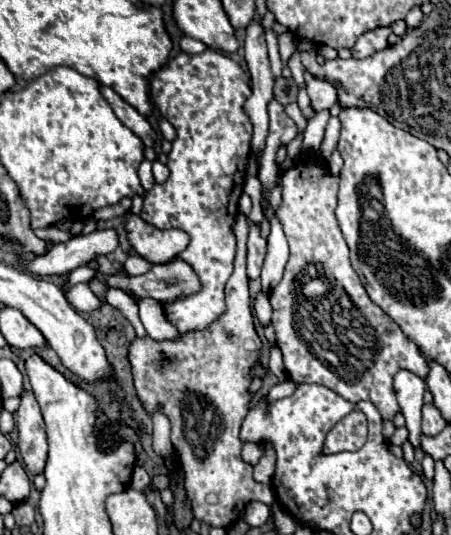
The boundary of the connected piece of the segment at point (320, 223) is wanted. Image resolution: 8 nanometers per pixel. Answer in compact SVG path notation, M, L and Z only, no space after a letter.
M302 153L298 163L282 171L282 203L276 209L276 217L282 223L282 229L288 237L290 259L284 271L282 281L272 289L270 303L274 307L272 325L276 331L276 343L284 355L284 367L292 381L296 383L318 383L336 391L350 403L370 401L378 409L383 420L392 421L400 412L393 389L393 378L400 369L408 369L418 377L428 377L428 361L420 349L400 331L400 327L388 319L388 315L372 303L360 277L350 265L348 245L342 237L338 221L334 217L336 195L338 195L338 177L330 173L326 163L320 163L316 153Z

